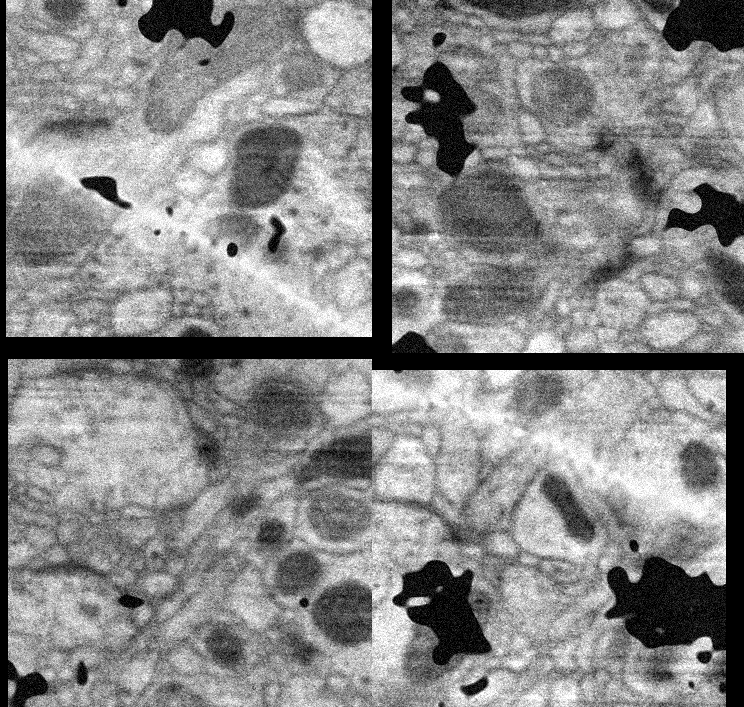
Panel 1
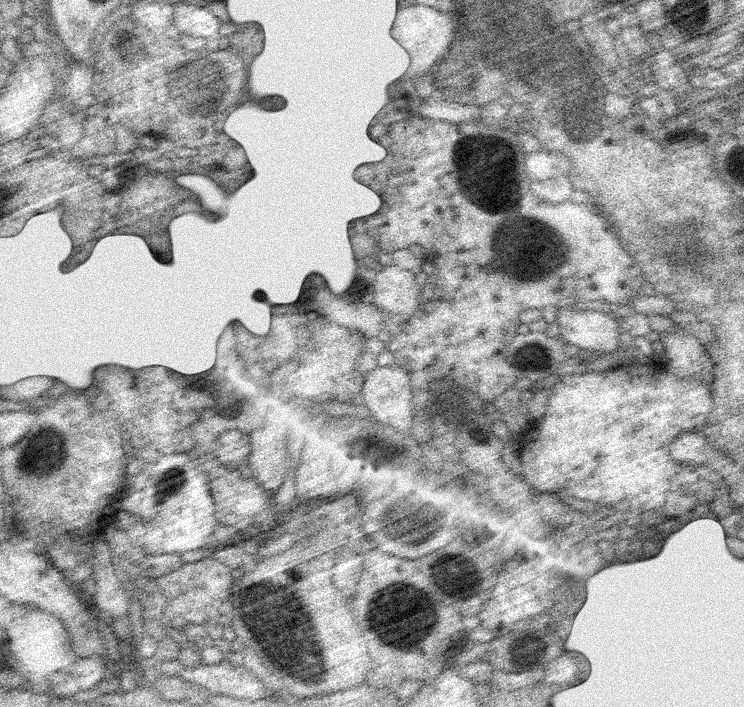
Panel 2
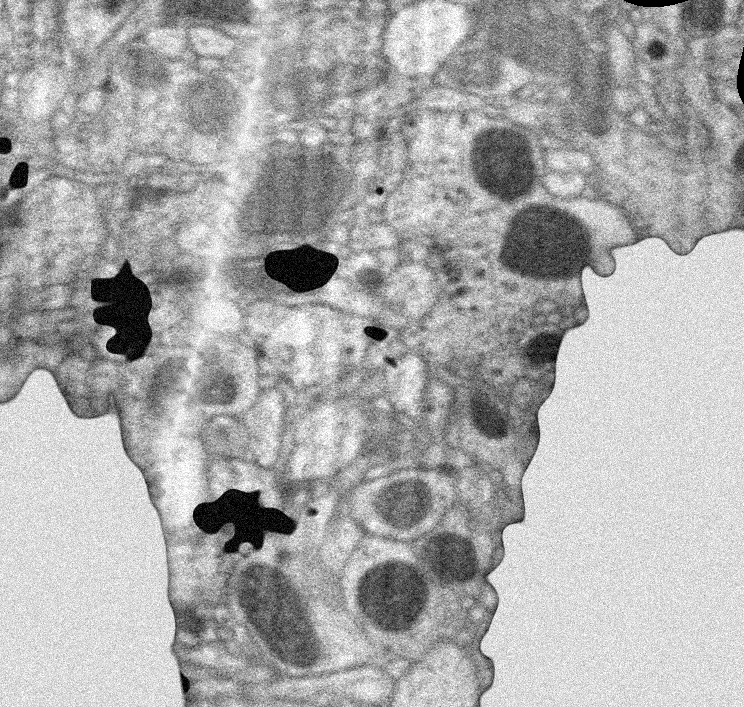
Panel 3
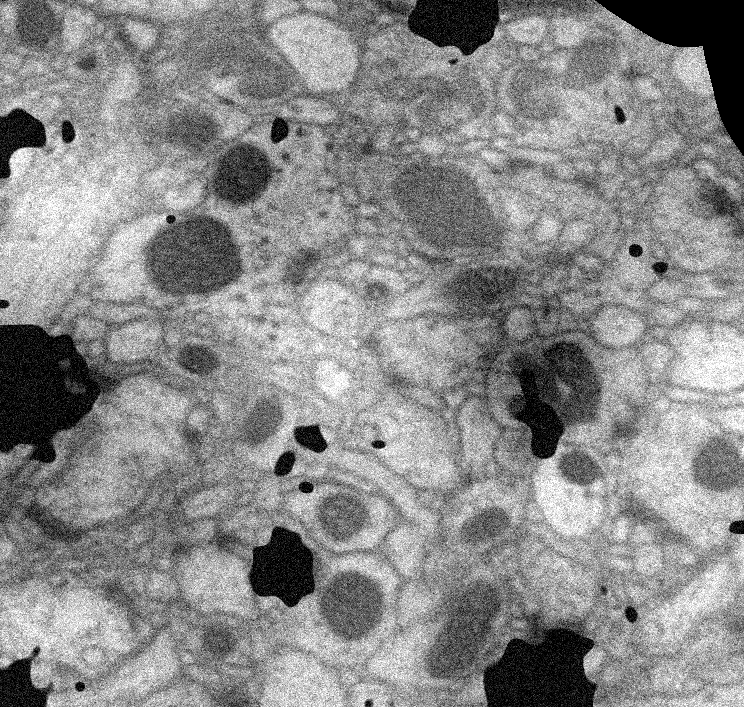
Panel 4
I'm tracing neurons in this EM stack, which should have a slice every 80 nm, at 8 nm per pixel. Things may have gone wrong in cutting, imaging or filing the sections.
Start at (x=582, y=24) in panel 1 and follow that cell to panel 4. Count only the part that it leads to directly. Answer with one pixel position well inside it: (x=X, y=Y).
(x=529, y=30)

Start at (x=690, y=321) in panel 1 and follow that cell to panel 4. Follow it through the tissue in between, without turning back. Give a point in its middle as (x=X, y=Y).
(x=613, y=326)

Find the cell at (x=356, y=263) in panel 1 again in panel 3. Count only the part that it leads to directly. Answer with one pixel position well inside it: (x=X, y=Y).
(x=411, y=292)

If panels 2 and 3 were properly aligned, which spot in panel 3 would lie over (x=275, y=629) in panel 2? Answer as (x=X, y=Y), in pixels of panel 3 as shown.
(x=266, y=611)

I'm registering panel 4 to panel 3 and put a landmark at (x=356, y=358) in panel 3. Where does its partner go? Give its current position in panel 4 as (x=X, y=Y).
(x=389, y=371)

